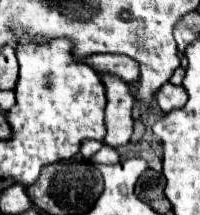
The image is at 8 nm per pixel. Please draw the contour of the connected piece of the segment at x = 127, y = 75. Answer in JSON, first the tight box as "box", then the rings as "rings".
{"box":[81,54,139,84],"rings":[[[91,54],[81,62],[87,62],[91,68],[97,70],[97,74],[111,72],[127,84],[133,84],[139,78],[139,64],[123,54]]]}

